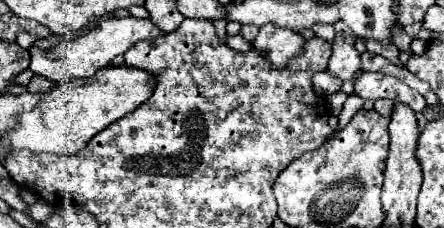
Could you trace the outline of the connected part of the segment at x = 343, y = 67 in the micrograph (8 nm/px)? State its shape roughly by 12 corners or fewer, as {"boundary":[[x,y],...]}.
{"boundary":[[336,33],[328,73],[352,79],[360,69],[354,39]]}

